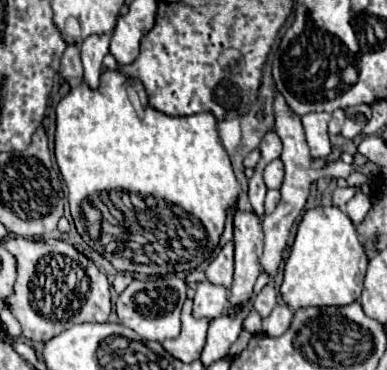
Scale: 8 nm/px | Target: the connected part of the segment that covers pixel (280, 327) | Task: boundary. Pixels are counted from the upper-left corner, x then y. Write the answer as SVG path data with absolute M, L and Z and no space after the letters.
M277 305L269 317L263 319L263 333L269 337L283 335L293 321L293 311L287 305Z

